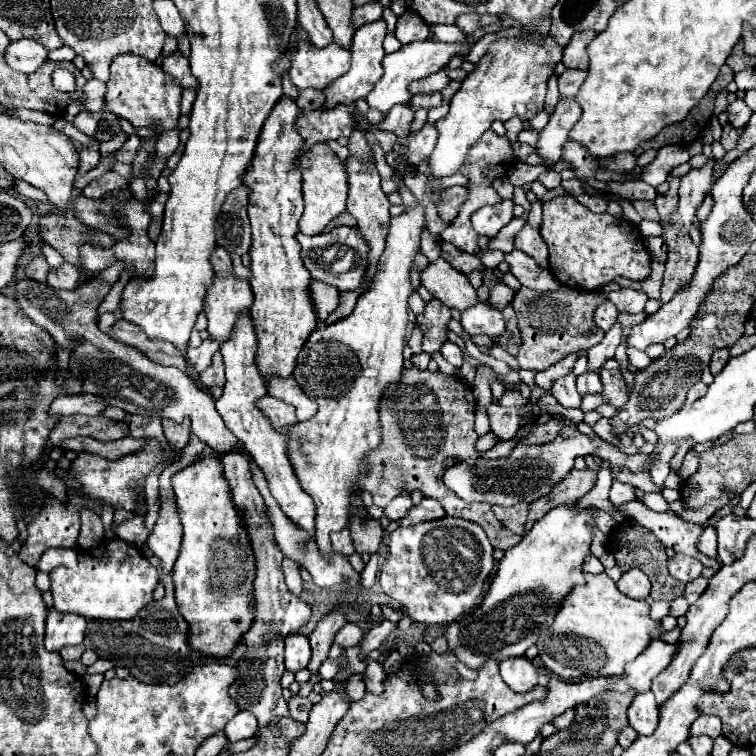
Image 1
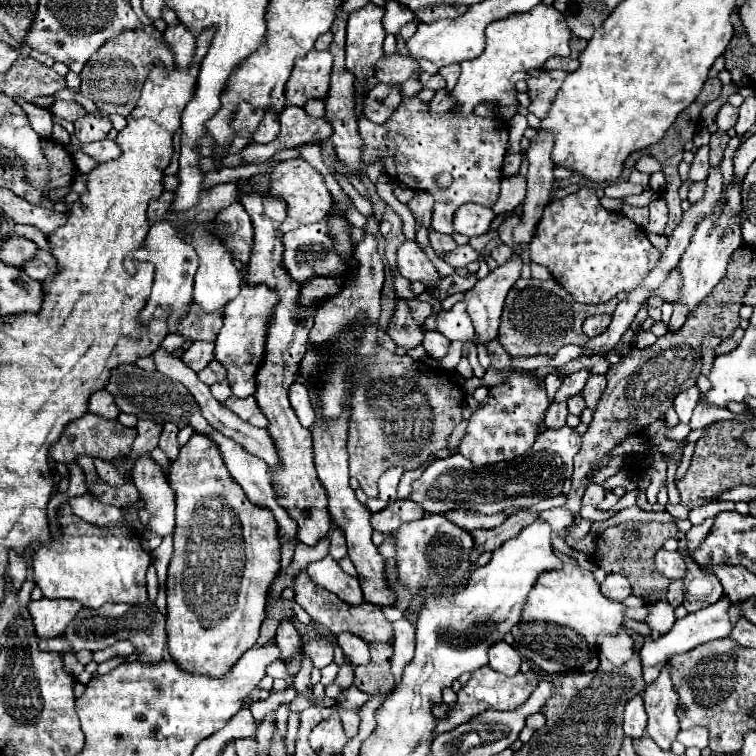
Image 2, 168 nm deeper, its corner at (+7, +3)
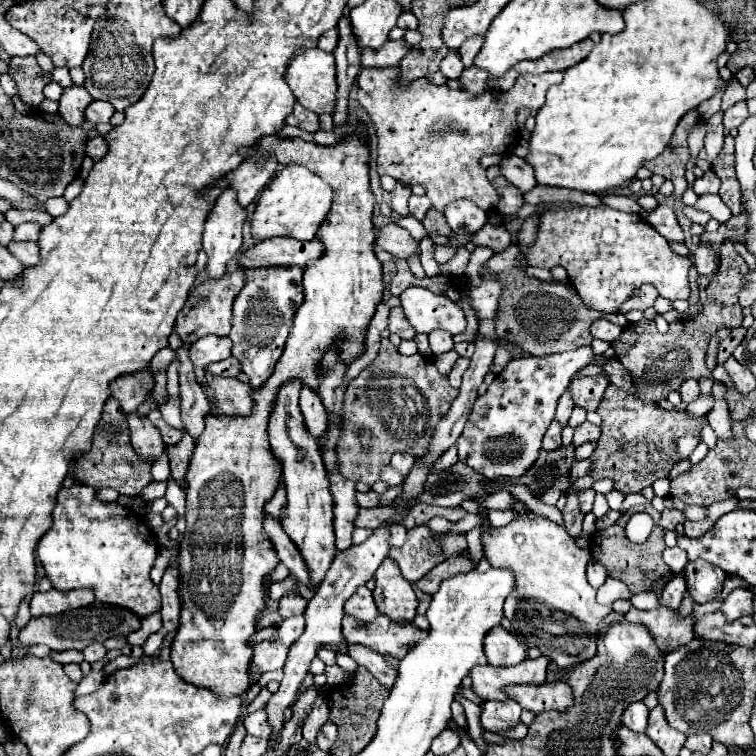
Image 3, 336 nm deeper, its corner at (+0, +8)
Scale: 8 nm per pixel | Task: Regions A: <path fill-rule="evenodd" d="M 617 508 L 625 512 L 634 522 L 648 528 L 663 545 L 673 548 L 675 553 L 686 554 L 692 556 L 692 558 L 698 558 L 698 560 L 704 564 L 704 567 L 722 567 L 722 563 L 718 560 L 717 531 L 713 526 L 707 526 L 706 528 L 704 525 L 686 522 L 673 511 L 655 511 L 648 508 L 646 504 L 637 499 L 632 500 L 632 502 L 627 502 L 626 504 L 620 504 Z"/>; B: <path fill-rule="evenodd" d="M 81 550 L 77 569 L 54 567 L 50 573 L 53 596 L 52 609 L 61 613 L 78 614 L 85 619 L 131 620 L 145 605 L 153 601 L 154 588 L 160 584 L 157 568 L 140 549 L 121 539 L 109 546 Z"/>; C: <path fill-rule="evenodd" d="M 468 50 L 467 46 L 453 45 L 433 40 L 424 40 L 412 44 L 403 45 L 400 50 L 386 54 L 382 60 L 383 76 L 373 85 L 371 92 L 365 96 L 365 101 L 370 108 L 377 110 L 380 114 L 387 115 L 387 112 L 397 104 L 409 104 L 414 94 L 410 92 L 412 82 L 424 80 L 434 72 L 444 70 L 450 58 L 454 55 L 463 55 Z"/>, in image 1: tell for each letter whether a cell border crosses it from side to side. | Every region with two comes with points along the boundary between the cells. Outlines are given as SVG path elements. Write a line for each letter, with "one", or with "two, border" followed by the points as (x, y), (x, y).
A: two, border (705, 527), (695, 541), (696, 548), (702, 554), (717, 559)
B: one
C: one

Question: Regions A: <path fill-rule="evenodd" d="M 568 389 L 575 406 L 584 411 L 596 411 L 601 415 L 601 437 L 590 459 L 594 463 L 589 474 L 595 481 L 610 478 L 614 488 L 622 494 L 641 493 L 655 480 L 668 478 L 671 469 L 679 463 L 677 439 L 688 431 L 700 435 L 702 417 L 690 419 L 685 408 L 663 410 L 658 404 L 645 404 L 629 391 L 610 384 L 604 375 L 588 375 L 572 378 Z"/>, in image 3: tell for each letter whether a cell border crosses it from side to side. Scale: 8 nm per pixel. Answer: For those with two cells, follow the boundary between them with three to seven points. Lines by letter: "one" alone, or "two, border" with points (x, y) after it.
A: two, border (610, 384), (604, 390), (596, 411)

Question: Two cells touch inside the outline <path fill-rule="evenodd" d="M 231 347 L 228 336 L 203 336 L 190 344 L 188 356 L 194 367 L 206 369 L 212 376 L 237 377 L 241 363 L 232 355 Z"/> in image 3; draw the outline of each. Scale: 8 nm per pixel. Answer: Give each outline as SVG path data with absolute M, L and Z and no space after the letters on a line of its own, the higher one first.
M208 335L190 344L188 356L194 367L207 369L209 364L225 360L232 355L232 342L228 336Z
M233 355L225 360L209 364L206 369L206 372L217 377L237 377L241 371L241 363Z

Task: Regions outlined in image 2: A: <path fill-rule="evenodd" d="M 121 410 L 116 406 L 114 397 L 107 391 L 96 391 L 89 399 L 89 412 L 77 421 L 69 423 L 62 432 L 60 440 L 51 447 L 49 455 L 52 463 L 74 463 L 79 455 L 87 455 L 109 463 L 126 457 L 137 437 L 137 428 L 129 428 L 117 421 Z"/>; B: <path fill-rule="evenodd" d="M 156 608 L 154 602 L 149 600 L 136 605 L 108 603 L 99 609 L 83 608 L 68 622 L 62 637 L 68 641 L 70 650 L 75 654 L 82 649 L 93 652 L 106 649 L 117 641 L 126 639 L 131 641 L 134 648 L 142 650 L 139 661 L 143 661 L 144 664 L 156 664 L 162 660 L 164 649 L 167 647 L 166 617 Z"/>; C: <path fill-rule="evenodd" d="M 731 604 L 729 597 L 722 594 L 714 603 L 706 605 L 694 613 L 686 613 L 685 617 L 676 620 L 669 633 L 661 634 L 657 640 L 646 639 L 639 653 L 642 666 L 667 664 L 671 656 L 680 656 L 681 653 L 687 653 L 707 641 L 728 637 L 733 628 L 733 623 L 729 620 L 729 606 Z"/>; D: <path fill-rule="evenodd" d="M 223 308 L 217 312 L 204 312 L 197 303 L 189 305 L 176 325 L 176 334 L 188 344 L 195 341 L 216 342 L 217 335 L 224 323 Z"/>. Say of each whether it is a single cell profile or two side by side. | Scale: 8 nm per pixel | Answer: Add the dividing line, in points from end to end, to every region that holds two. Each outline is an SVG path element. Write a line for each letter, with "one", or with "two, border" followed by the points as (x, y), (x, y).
A: two, border (89, 412), (103, 416), (116, 420)
B: one
C: one
D: one

